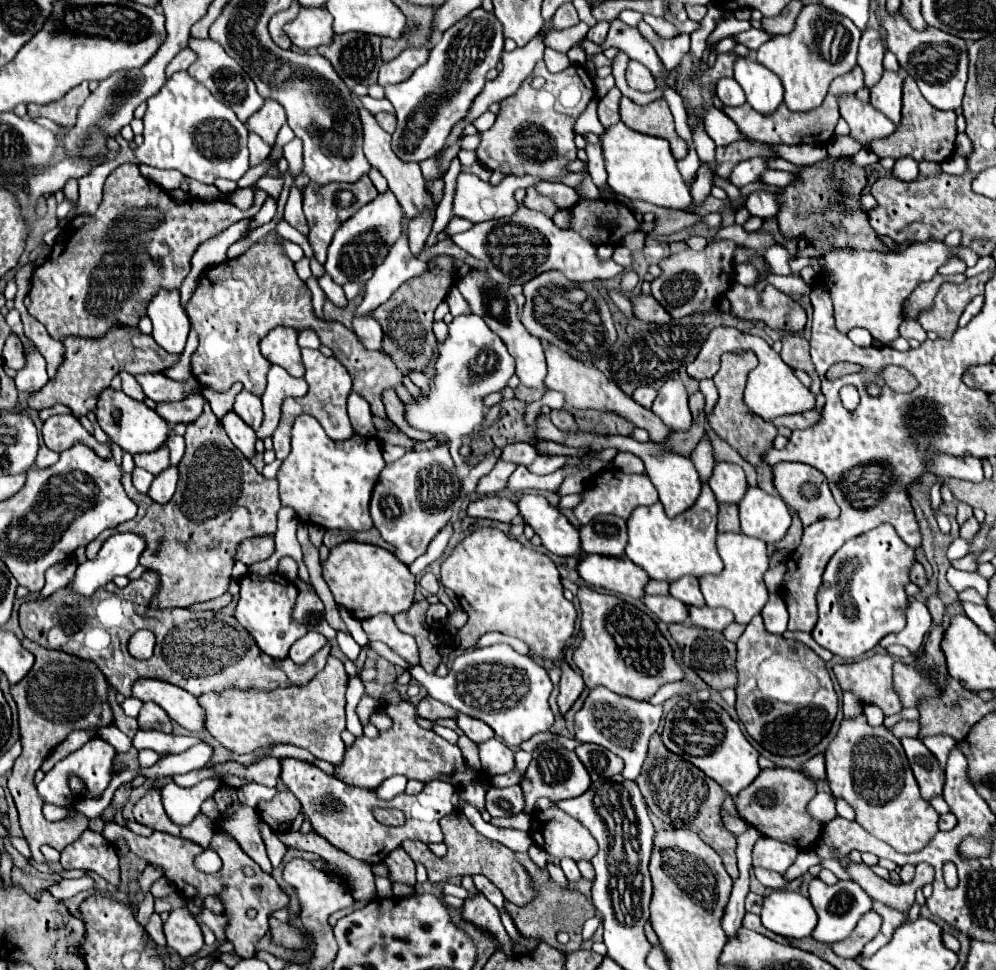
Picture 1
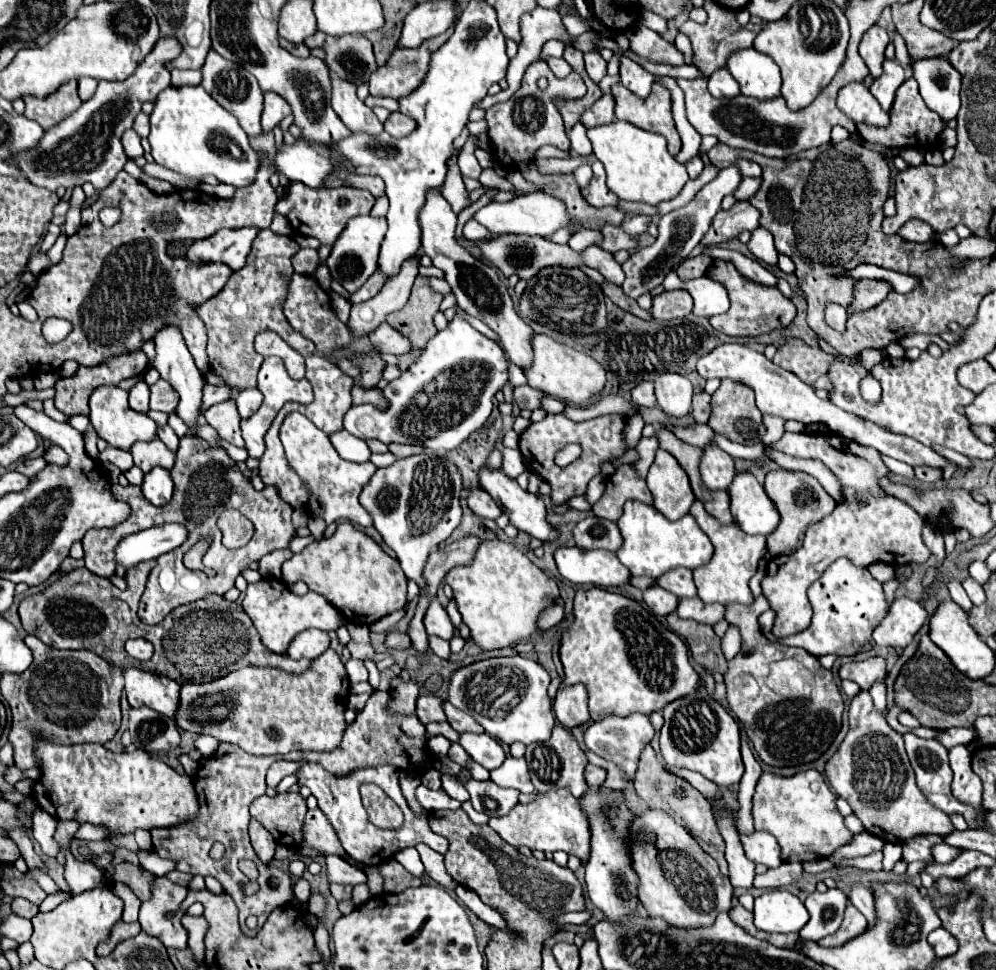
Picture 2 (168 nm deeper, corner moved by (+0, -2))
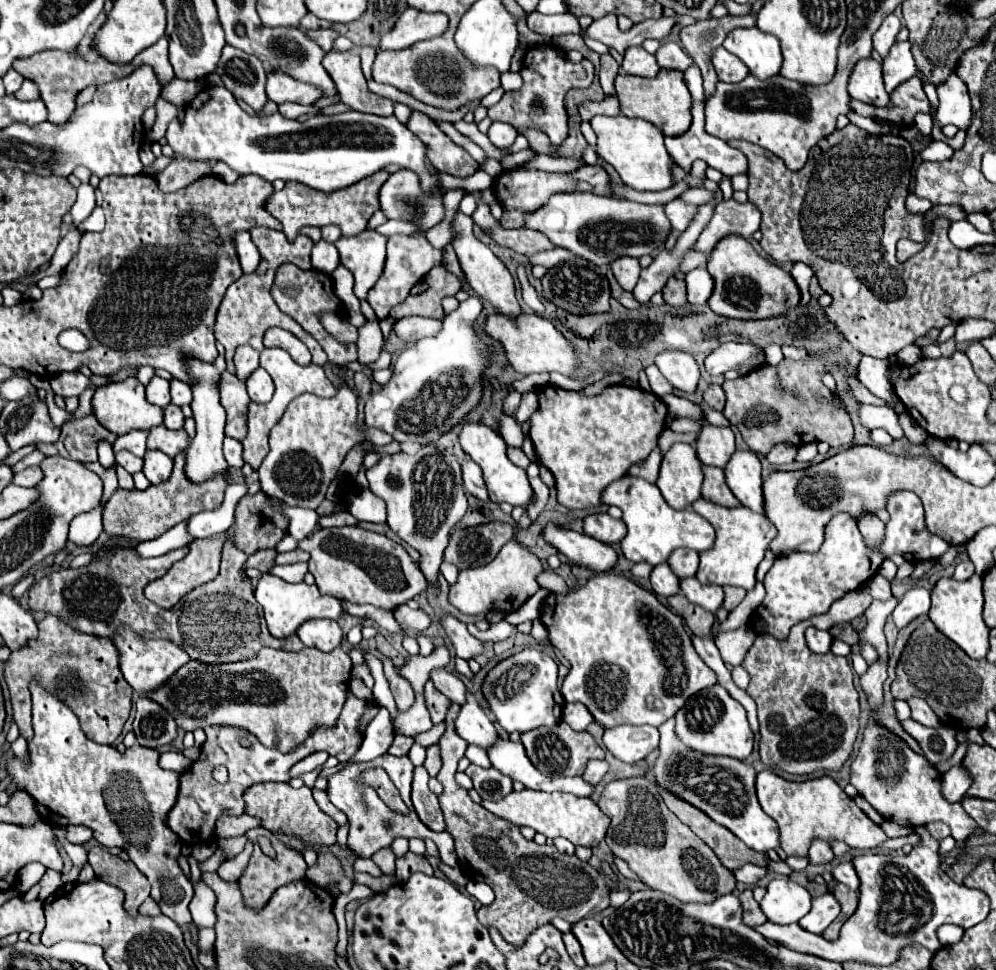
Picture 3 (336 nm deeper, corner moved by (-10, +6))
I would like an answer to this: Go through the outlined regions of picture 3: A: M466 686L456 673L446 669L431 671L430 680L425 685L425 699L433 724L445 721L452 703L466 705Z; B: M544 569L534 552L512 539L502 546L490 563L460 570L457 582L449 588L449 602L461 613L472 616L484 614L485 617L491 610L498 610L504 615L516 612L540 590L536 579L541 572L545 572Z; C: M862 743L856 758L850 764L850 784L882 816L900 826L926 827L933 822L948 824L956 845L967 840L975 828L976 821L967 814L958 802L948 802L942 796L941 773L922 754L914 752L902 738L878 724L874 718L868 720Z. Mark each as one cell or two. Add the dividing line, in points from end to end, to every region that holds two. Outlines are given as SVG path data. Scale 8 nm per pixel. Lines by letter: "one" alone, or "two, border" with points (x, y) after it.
A: two, border (430, 678), (433, 685), (453, 702)
B: one
C: one

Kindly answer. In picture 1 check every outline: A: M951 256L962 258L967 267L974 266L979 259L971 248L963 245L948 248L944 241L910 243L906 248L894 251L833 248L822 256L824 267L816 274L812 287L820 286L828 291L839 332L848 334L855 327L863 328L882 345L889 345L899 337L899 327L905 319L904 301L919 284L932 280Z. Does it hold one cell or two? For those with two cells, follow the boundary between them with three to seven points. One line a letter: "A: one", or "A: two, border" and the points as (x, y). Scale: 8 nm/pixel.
A: one

